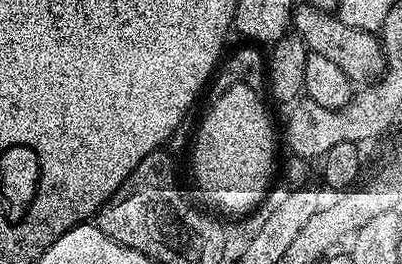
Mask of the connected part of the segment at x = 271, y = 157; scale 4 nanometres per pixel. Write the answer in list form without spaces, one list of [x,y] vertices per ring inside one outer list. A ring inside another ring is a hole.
[[[240,83],[238,85],[234,85],[233,87],[229,87],[229,91],[225,91],[224,93],[218,94],[214,98],[216,101],[212,103],[211,106],[207,109],[207,114],[203,117],[203,122],[199,125],[199,130],[195,133],[195,142],[191,145],[191,173],[195,176],[195,181],[199,184],[199,189],[204,193],[205,196],[208,197],[209,200],[212,201],[213,204],[216,205],[219,209],[224,209],[227,213],[239,213],[238,215],[247,215],[252,212],[251,209],[254,205],[259,205],[263,201],[263,196],[267,193],[267,188],[271,185],[271,176],[276,176],[277,173],[277,161],[275,165],[275,137],[277,141],[277,127],[275,131],[275,125],[271,122],[271,113],[267,110],[268,102],[264,100],[262,101],[259,98],[259,93],[255,90],[255,87],[252,87],[247,83]]]

